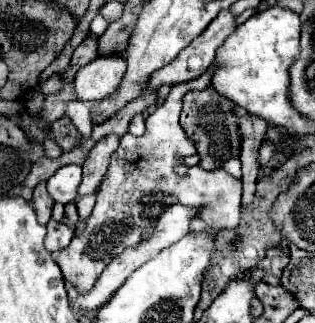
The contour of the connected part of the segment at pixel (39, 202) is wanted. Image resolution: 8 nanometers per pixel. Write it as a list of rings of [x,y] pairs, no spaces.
[[[39,184],[33,192],[33,200],[31,206],[37,214],[37,222],[41,222],[41,226],[47,226],[47,222],[51,220],[51,210],[53,210],[53,200],[49,198],[45,184]]]

